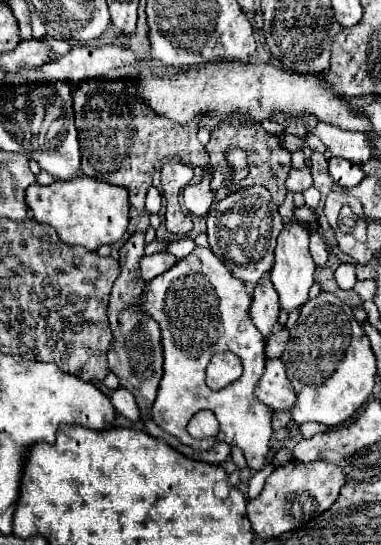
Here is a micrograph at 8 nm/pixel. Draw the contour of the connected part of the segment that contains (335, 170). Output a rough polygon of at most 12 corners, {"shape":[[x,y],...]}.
{"shape":[[343,158],[329,160],[333,180],[351,188],[357,186],[365,172],[359,164]]}

